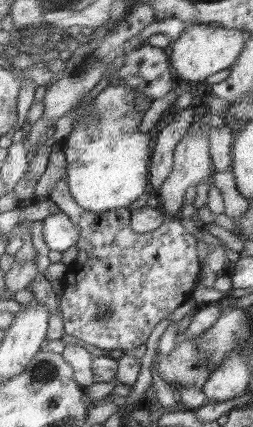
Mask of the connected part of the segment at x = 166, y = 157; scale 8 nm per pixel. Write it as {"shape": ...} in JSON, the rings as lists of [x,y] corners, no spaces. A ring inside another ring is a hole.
{"shape":[[[196,106],[180,111],[172,124],[165,126],[154,141],[153,163],[150,168],[150,187],[158,193],[173,171],[173,153],[178,142],[184,137],[189,125],[196,119]]]}

